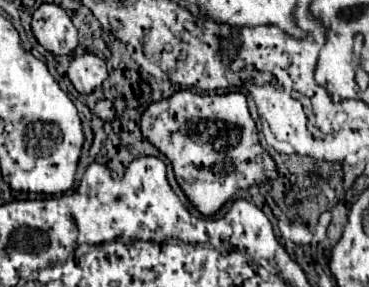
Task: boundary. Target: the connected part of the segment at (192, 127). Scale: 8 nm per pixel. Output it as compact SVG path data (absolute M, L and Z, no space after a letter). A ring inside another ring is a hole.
M179 90L171 98L147 106L141 116L141 134L171 160L179 186L205 216L215 214L237 190L277 178L275 160L259 144L255 120L240 91L195 94Z

